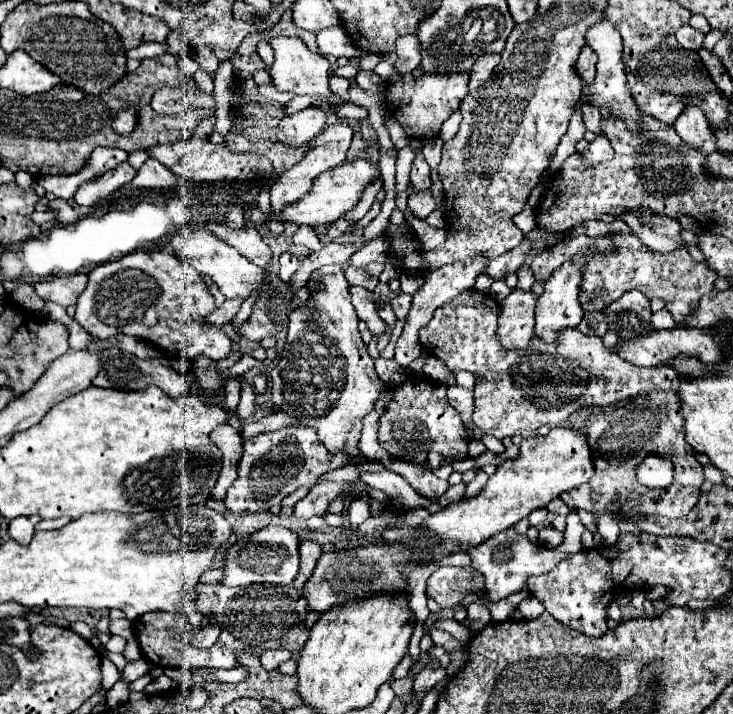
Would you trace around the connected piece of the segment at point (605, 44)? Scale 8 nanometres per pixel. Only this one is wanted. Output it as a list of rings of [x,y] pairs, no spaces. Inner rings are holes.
[[[602,19],[596,25],[592,25],[590,29],[596,29],[596,55],[598,55],[598,63],[596,63],[596,79],[582,87],[582,95],[590,101],[590,103],[602,103],[610,109],[610,113],[618,119],[624,119],[628,129],[632,133],[640,131],[640,111],[638,105],[634,103],[628,87],[626,87],[626,73],[624,73],[624,65],[622,65],[622,39],[620,33],[616,31],[616,27],[608,21]]]

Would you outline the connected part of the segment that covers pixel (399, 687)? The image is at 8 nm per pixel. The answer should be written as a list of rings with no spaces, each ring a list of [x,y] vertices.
[[[406,675],[406,677],[402,677],[402,679],[394,679],[394,681],[390,681],[390,687],[392,687],[394,693],[400,697],[400,695],[412,691],[412,681],[414,681],[414,679],[412,679],[410,675]]]

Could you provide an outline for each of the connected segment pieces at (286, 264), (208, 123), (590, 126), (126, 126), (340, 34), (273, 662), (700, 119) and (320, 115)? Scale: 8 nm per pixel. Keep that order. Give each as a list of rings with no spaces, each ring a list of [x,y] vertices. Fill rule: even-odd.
[[[284,251],[280,255],[280,279],[288,281],[294,275],[294,271],[298,269],[298,265],[300,265],[300,259],[296,255],[292,255],[290,251]]]
[[[210,115],[210,117],[202,119],[202,121],[198,123],[198,127],[194,129],[194,135],[198,135],[198,137],[208,137],[208,135],[214,131],[214,123],[216,123],[216,115]]]
[[[584,103],[580,107],[580,113],[582,113],[582,121],[584,121],[586,129],[592,131],[592,133],[596,133],[596,135],[602,135],[602,131],[600,131],[600,121],[602,121],[600,109],[594,107],[594,105],[590,105],[590,103]]]
[[[128,107],[128,109],[118,113],[118,119],[114,119],[114,131],[118,131],[118,133],[130,133],[134,129],[134,123],[136,123],[134,109]]]
[[[330,27],[326,31],[320,31],[316,35],[316,41],[318,41],[318,47],[320,47],[322,55],[354,59],[354,57],[358,57],[362,53],[356,47],[356,43],[350,39],[350,35],[346,33],[344,27]]]
[[[264,651],[264,653],[260,655],[264,667],[280,667],[280,665],[282,665],[286,659],[290,659],[290,657],[292,657],[290,651]]]
[[[696,105],[684,107],[682,115],[676,119],[674,123],[676,133],[694,149],[702,151],[704,155],[714,153],[714,135],[708,129],[708,119],[704,115],[704,111]]]
[[[306,107],[294,115],[288,115],[280,121],[276,137],[286,147],[304,147],[308,145],[326,123],[326,113],[322,109]]]

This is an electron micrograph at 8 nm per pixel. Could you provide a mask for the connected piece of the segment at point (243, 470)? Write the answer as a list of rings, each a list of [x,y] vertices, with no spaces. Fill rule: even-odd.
[[[288,427],[274,433],[256,435],[244,441],[244,455],[238,463],[238,477],[226,495],[230,511],[268,511],[300,485],[314,485],[322,475],[354,463],[366,463],[364,457],[346,457],[346,453],[330,455],[320,443],[312,427]]]

